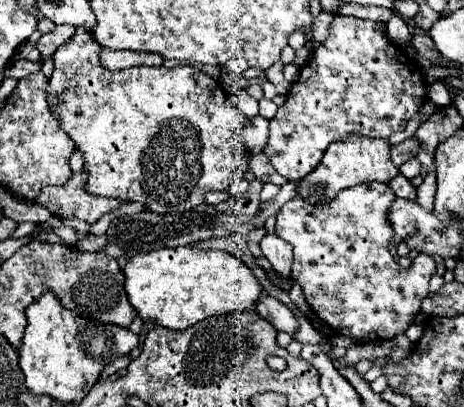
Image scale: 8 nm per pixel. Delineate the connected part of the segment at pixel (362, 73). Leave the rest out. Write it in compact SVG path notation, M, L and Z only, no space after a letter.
M334 16L326 40L314 48L310 62L300 70L300 78L292 84L286 102L270 120L270 138L264 154L284 178L298 182L318 166L332 142L344 142L350 134L386 140L392 132L404 130L406 122L420 110L420 104L424 104L424 90L422 96L418 96L416 88L426 88L424 74L412 60L408 60L402 48L390 44L384 24L354 16Z

